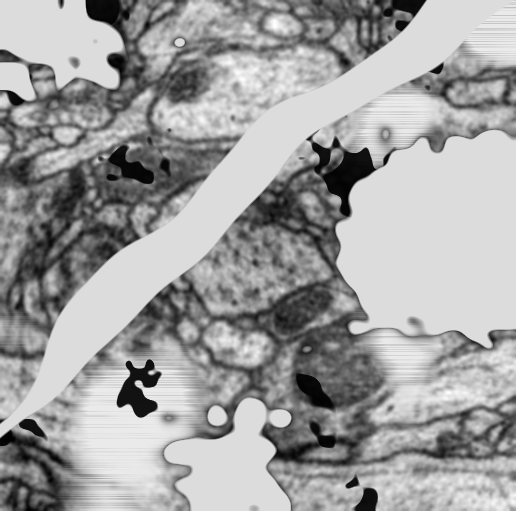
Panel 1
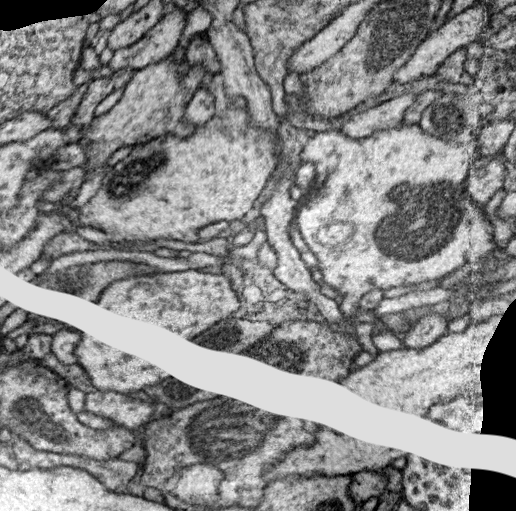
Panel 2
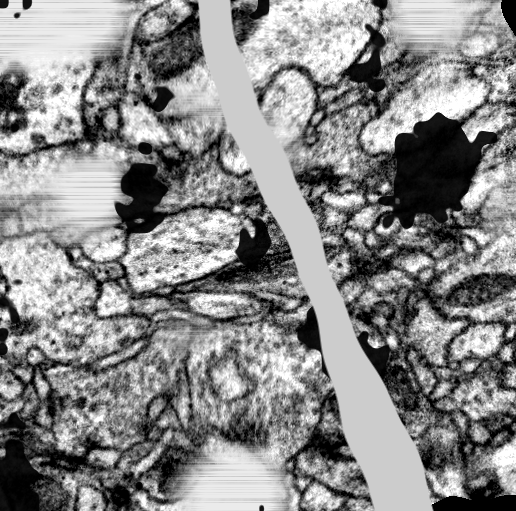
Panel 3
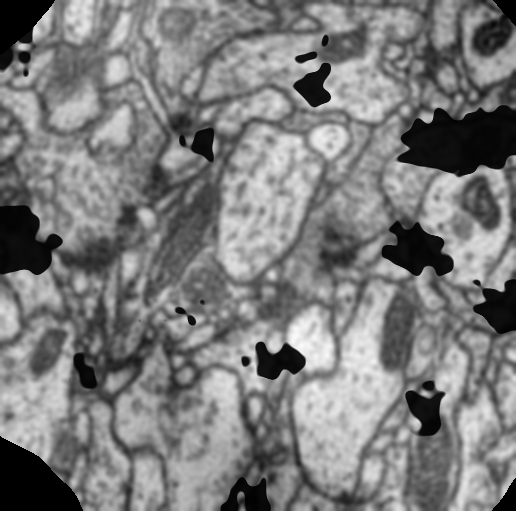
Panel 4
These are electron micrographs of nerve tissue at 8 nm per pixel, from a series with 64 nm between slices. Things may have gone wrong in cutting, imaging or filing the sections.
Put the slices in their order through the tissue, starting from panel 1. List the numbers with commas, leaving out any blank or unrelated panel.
1, 2, 4, 3

